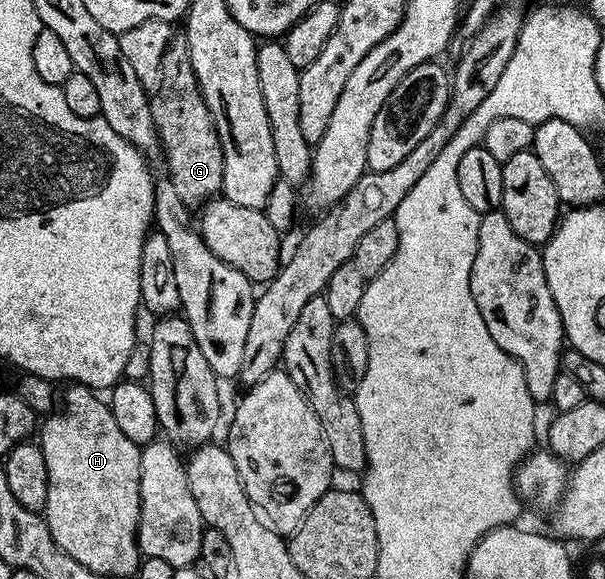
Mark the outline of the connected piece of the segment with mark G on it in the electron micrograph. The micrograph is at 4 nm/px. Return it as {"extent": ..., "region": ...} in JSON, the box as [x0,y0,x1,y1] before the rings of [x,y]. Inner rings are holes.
{"extent":[151,37,224,208],"region":[[[173,37],[172,42],[166,48],[162,56],[162,68],[160,69],[160,87],[151,95],[151,107],[154,128],[160,138],[162,161],[168,165],[166,177],[173,182],[174,189],[183,204],[189,208],[203,207],[204,203],[217,197],[223,191],[222,176],[224,165],[222,164],[222,148],[214,128],[214,120],[206,108],[206,102],[202,100],[200,86],[194,76],[194,64],[190,64],[190,52],[187,41],[183,37]]]}

